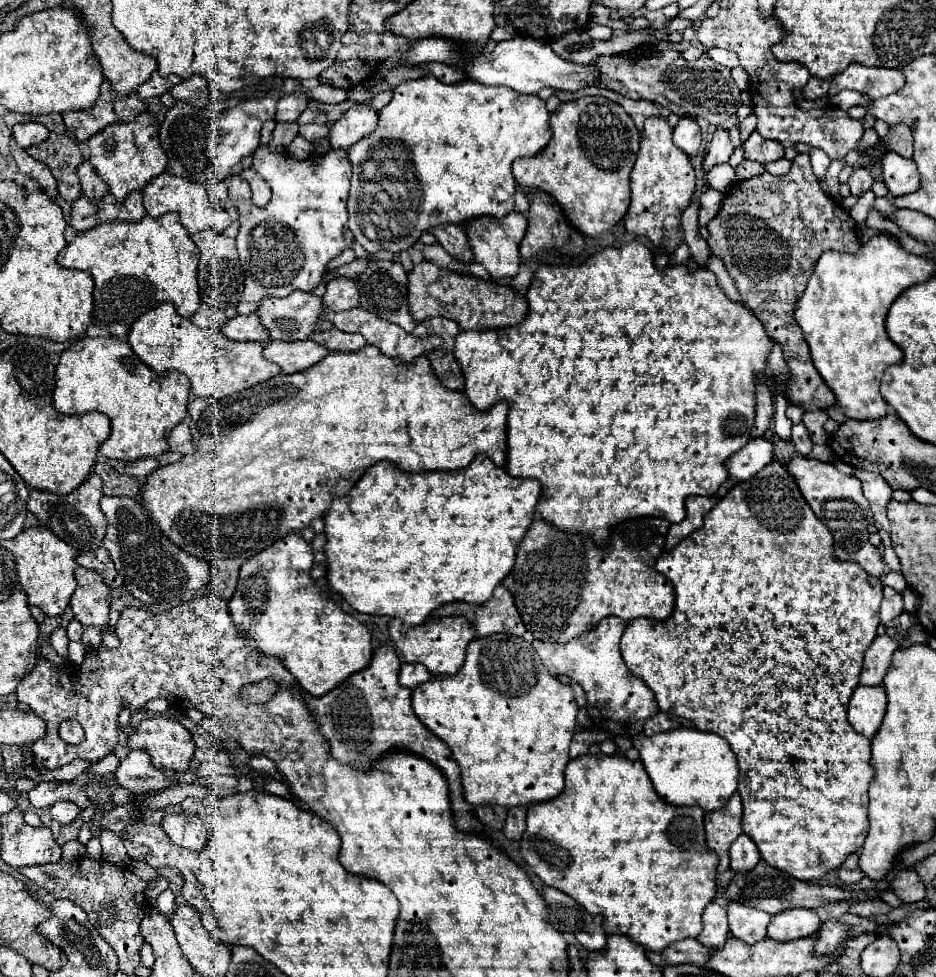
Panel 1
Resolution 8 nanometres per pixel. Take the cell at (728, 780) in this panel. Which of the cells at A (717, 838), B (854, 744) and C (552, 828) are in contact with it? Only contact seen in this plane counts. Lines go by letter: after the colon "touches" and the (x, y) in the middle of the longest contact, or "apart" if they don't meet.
A: touches (722, 805)
B: touches (731, 749)
C: touches (659, 794)

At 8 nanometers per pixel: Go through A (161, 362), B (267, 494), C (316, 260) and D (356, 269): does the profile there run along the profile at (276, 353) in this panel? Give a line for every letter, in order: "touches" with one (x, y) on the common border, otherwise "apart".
A: touches (269, 360)
B: touches (306, 367)
C: apart
D: apart

